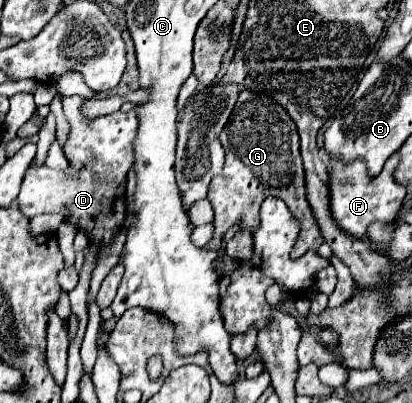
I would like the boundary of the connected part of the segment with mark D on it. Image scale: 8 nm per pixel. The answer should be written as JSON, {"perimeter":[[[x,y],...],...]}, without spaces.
{"perimeter":[[[80,95],[62,99],[62,109],[70,123],[70,133],[64,143],[68,167],[58,171],[50,169],[48,165],[30,165],[20,187],[18,207],[26,217],[64,213],[64,223],[74,225],[88,237],[98,265],[102,253],[114,245],[126,217],[126,175],[134,161],[134,139],[138,135],[140,105],[134,105],[128,113],[116,111],[88,119],[82,113],[84,101],[86,99]]]}

